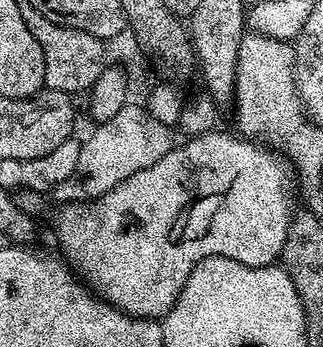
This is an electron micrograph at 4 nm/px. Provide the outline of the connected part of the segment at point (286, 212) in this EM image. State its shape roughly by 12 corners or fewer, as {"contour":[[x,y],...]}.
{"contour":[[220,130],[56,214],[103,301],[163,319],[204,258],[271,266],[288,170]]}

